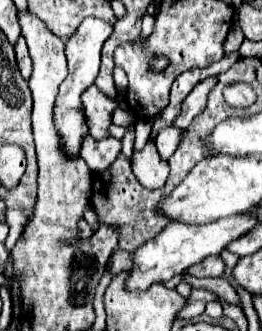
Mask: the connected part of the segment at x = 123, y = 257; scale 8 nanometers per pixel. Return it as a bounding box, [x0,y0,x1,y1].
[110,250,130,276]

